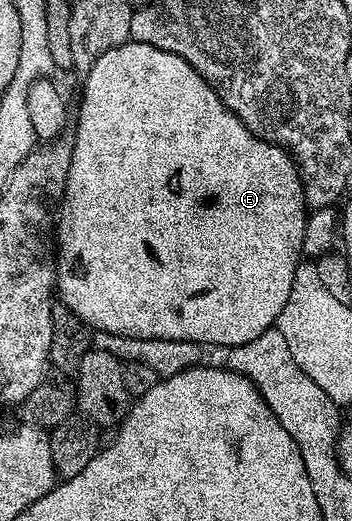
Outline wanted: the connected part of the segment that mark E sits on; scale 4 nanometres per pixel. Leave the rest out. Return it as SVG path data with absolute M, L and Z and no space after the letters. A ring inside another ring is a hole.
M132 42L119 46L115 50L107 50L107 54L103 54L103 58L99 58L99 62L95 62L95 66L91 66L91 70L84 73L83 80L85 80L85 89L81 92L81 109L77 112L77 128L75 127L73 137L71 170L67 174L65 196L60 202L59 219L55 224L55 283L61 303L66 304L80 318L81 323L90 329L98 332L110 332L111 334L123 334L127 338L190 340L202 346L218 344L222 350L251 342L251 338L259 338L259 334L263 334L268 328L276 325L283 306L287 306L287 298L291 298L291 282L295 282L295 270L303 260L301 247L303 246L303 230L305 229L307 215L305 185L301 182L301 171L297 168L297 163L294 162L292 155L279 145L272 144L255 134L251 134L251 130L247 130L247 126L243 126L240 118L234 112L225 108L225 103L219 98L219 94L207 81L186 60L171 54L167 50L159 50L155 46Z

